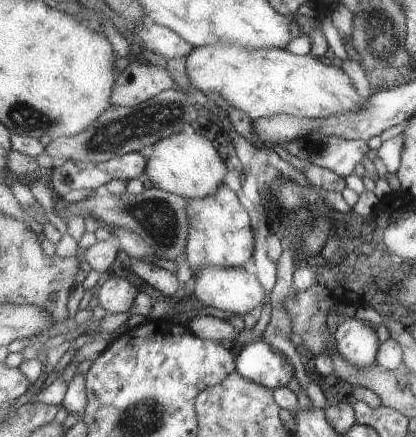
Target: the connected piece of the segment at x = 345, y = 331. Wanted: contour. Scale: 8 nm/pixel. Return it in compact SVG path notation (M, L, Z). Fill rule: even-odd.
M355 317L344 320L338 325L335 338L339 354L357 369L377 364L382 342L379 342L379 336L370 322Z

